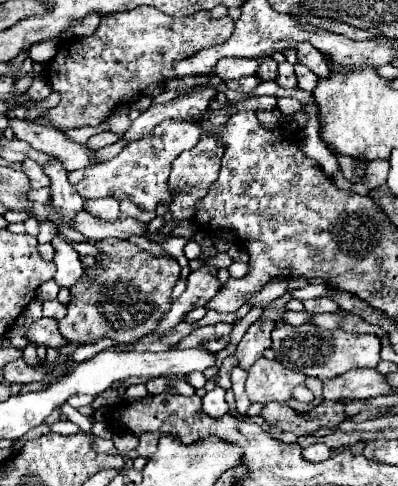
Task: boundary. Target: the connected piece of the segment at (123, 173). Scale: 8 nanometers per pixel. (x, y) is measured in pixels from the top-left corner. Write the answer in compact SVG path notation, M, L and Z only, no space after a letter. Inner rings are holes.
M164 120L148 136L130 142L116 158L100 162L96 166L74 170L68 174L70 184L84 198L114 198L114 200L132 200L142 210L156 210L162 202L172 202L168 192L168 174L172 162L184 152L190 150L200 140L200 124L188 120Z

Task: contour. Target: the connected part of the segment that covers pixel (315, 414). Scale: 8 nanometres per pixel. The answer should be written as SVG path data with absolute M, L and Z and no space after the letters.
M320 402L312 406L308 412L296 412L294 408L282 404L264 404L260 416L270 424L280 428L282 432L314 434L320 428L334 428L346 420L344 402Z

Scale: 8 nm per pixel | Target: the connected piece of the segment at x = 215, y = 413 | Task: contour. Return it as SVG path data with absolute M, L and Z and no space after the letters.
M216 386L214 390L210 390L210 392L206 392L206 396L202 398L202 410L208 414L208 416L212 416L212 418L220 418L220 416L224 416L226 412L228 412L228 404L226 404L226 400L224 400L224 388L220 388L220 386Z

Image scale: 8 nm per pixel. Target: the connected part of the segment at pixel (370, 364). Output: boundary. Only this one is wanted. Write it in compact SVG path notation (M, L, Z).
M312 324L276 326L272 332L272 350L290 370L304 372L320 380L336 378L352 368L376 368L380 362L380 340L374 334L348 334L340 328L324 330Z

